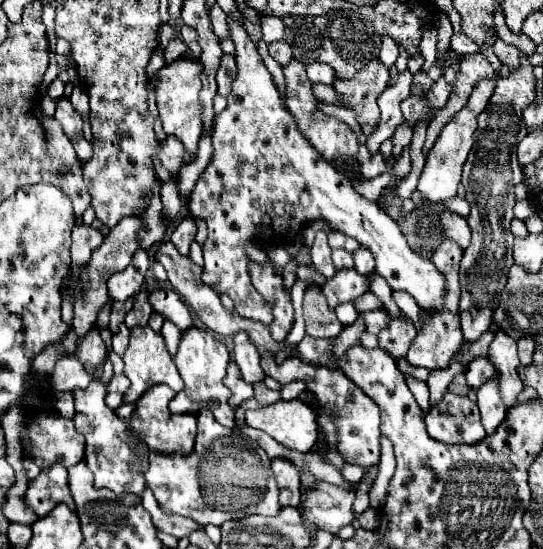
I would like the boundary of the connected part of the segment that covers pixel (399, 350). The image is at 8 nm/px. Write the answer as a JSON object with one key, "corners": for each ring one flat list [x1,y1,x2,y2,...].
{"corners":[[388,313,386,329,378,333,378,345,386,353,390,353,392,359,400,359,408,353,408,339,414,339,414,335,416,335,416,327,410,317,406,315,392,317]]}

